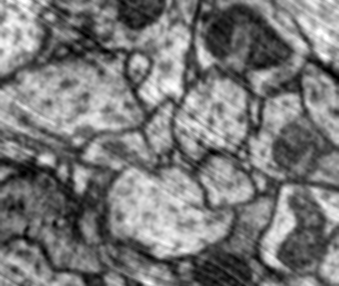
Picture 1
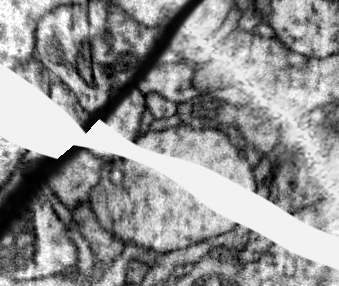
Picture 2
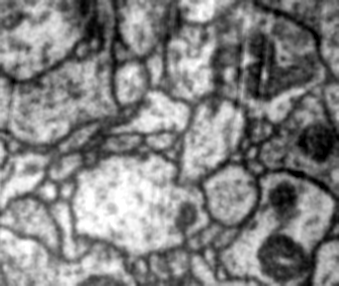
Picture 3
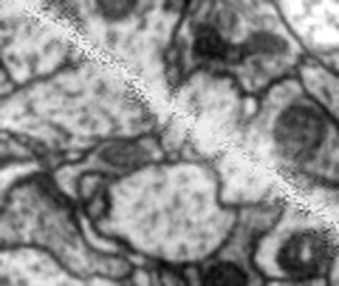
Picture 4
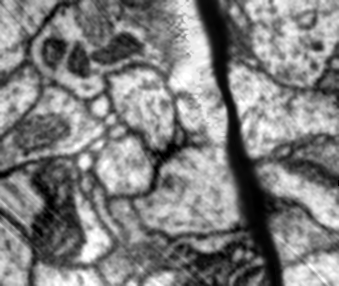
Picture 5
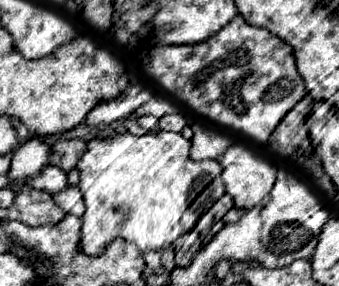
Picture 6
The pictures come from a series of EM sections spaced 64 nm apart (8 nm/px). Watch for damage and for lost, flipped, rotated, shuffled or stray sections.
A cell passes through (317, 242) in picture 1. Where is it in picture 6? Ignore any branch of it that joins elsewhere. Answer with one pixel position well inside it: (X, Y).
(282, 230)

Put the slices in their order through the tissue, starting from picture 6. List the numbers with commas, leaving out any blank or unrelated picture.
6, 3, 2, 5, 4, 1

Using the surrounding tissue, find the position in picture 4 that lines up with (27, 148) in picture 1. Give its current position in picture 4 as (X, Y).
(28, 151)

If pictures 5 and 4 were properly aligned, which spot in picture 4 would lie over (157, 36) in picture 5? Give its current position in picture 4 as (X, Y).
(178, 39)

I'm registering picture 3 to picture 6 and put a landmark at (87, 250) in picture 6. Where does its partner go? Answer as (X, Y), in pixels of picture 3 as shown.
(75, 252)

